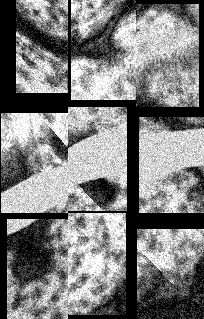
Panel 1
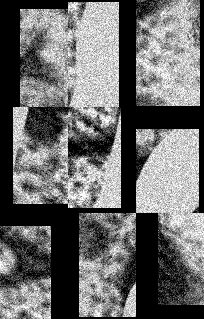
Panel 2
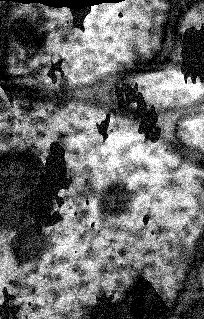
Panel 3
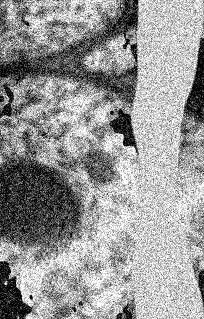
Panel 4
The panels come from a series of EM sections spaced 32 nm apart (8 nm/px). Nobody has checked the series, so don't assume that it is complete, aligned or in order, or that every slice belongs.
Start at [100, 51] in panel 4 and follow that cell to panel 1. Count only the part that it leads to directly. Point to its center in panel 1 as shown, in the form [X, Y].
[156, 32]

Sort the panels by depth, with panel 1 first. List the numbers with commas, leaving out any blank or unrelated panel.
1, 2, 3, 4

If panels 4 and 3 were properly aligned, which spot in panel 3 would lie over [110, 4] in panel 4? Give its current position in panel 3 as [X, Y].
[141, 40]

